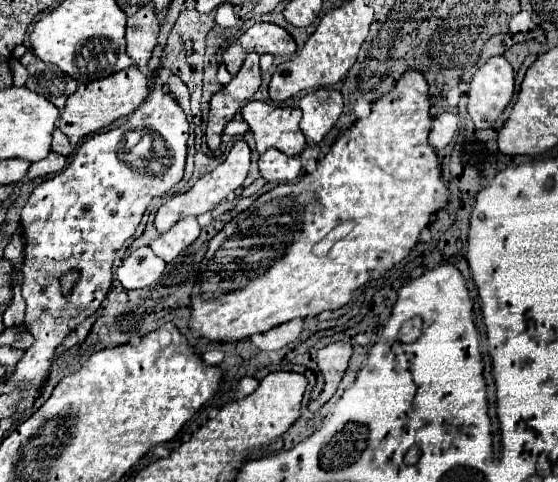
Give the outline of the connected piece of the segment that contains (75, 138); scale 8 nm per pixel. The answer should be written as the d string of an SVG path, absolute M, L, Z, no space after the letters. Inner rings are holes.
M137 67L117 71L115 75L109 75L105 79L97 79L91 83L79 83L77 91L67 99L67 105L59 119L59 129L69 137L71 145L77 145L85 135L91 135L111 125L119 117L133 113L145 101L147 93L149 93L147 77Z

